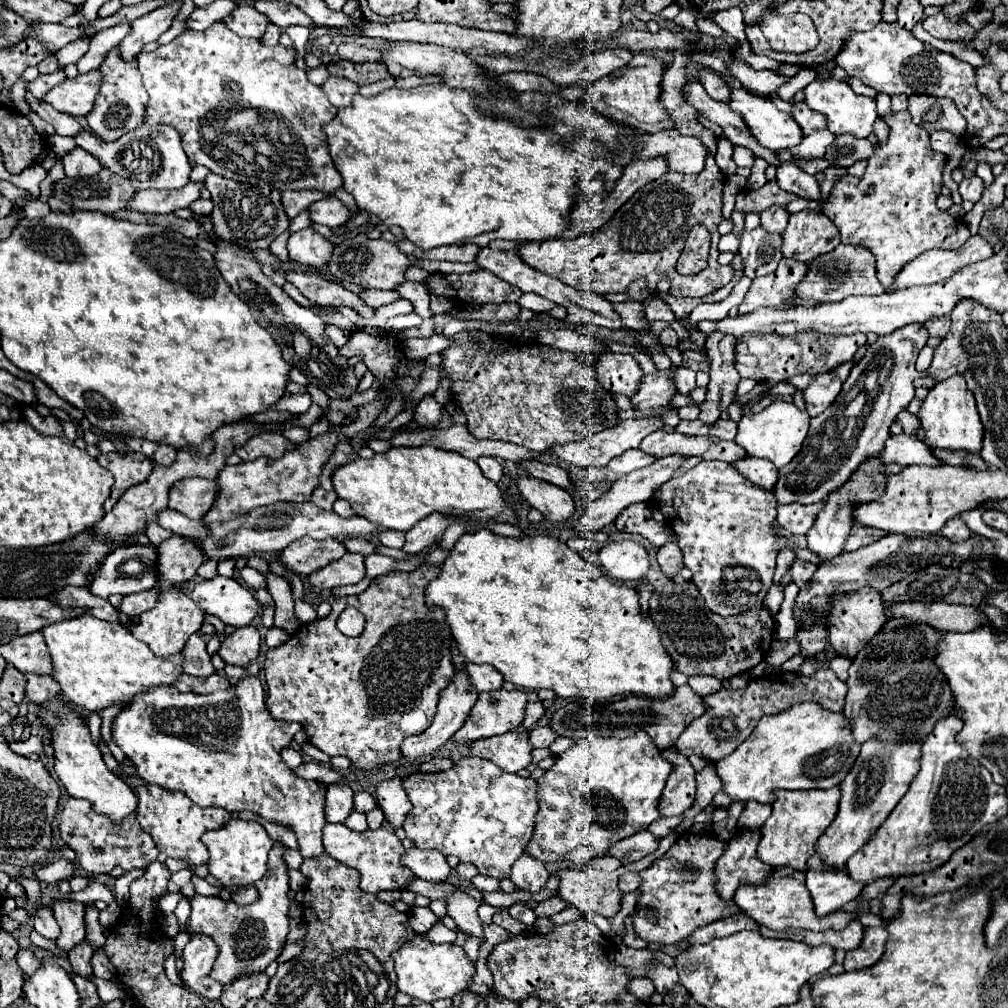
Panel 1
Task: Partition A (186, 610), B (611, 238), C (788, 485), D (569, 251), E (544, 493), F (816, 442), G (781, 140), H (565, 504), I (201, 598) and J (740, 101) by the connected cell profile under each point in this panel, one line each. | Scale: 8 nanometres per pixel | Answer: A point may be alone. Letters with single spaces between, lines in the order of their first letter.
A
B D
C F
E H
G J
I

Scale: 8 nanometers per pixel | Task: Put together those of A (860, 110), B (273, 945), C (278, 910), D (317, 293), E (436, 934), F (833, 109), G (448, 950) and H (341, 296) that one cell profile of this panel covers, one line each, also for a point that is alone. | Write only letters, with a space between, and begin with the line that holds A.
A F
B C
D H
E
G

